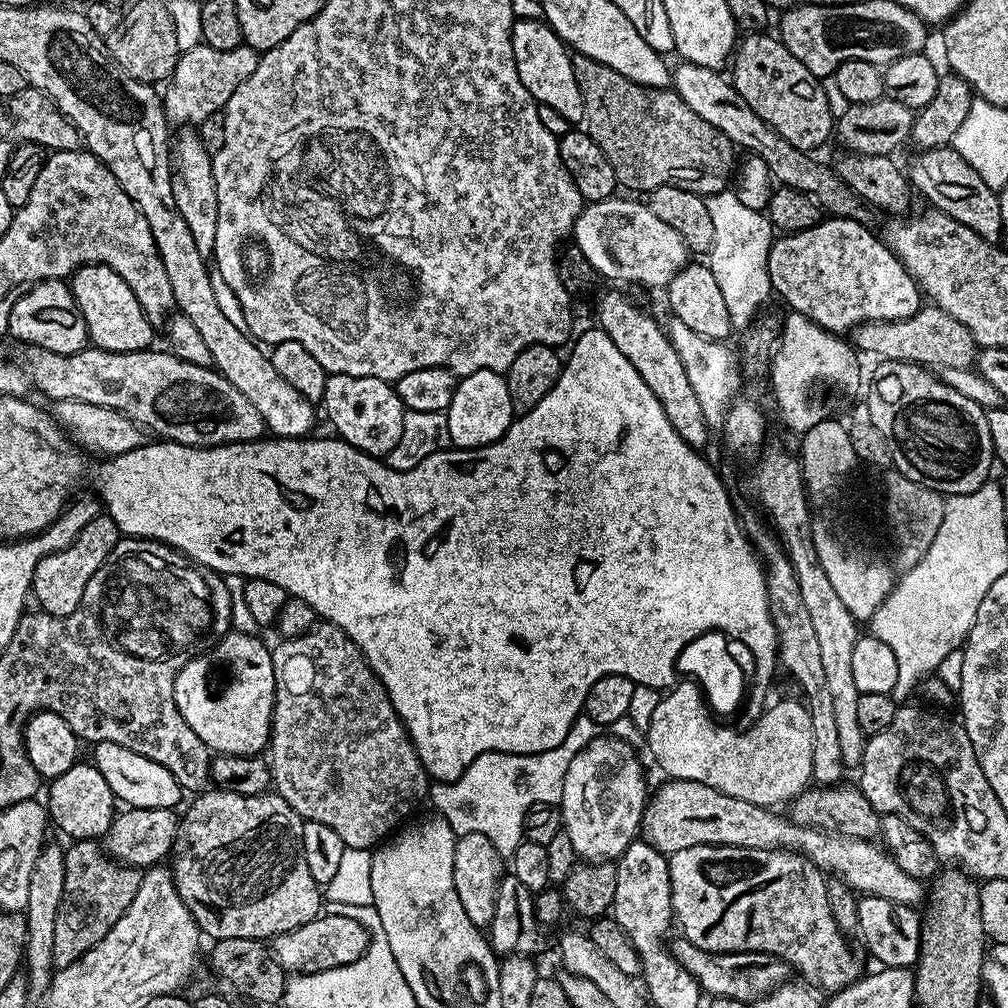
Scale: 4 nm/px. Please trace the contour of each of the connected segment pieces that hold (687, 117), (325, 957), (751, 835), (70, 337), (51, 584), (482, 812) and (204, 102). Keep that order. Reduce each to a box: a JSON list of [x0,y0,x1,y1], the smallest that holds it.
[[572,54,737,198],[270,913,370,973],[640,780,926,905],[8,280,88,354],[30,514,122,616],[429,715,600,858],[162,42,261,126]]

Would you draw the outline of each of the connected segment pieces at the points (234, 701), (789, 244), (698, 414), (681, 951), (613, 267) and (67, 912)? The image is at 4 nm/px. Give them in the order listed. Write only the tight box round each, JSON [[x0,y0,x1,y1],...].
[[174,630,276,756],[768,218,922,334],[594,292,710,449],[670,938,790,1005],[572,196,690,289],[54,840,142,969]]

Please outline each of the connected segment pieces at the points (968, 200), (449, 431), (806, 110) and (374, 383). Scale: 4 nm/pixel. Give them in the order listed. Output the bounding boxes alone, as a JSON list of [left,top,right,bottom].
[[906,146,1002,241],[446,370,514,448],[730,34,834,150],[322,373,406,458]]

